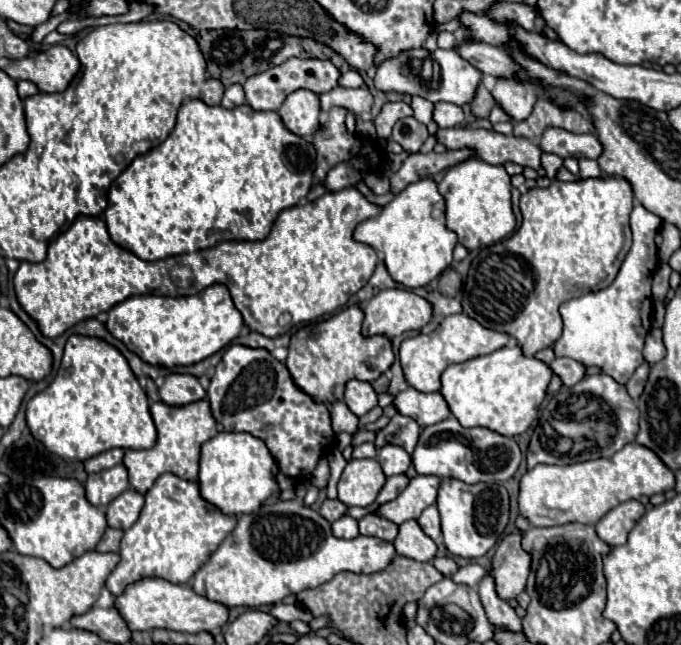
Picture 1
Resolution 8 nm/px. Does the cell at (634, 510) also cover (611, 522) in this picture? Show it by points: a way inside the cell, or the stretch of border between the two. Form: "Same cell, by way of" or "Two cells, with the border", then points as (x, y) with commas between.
Same cell, by way of (619, 510)

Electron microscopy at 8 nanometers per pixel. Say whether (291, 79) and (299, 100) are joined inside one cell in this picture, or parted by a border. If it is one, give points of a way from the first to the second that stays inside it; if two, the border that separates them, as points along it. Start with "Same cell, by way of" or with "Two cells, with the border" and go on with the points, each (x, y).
Two cells, with the border (245, 104), (250, 105), (254, 111), (278, 112), (286, 97), (298, 89), (308, 89), (308, 91), (312, 91), (312, 93), (316, 93), (319, 96)

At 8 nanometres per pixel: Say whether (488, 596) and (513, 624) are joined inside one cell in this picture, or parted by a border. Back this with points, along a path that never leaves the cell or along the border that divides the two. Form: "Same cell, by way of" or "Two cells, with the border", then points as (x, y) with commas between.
Same cell, by way of (502, 619)

